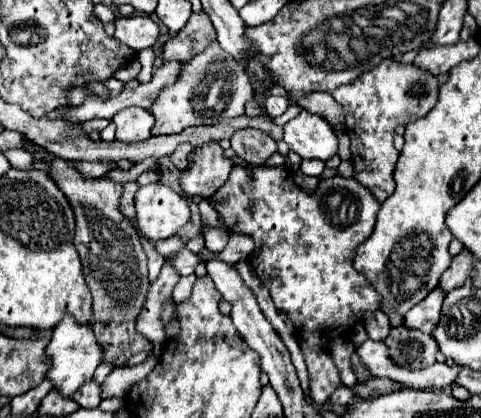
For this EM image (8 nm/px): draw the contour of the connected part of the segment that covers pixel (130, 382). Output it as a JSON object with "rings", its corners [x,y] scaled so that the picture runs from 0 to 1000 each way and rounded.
{"rings":[[[310,854],[301,868],[281,873],[281,878],[235,883],[235,888],[222,897],[222,907],[210,916],[210,955],[222,955],[222,950],[260,955],[264,935],[272,935],[272,926],[277,926],[281,916],[289,916],[322,873],[326,873],[322,854]]]}

